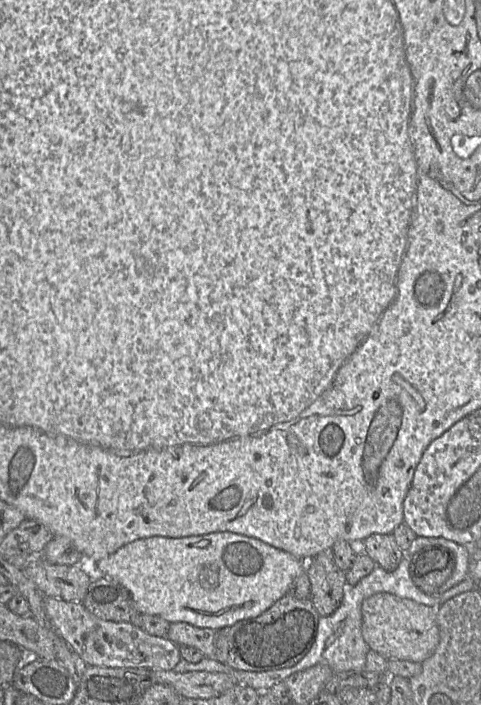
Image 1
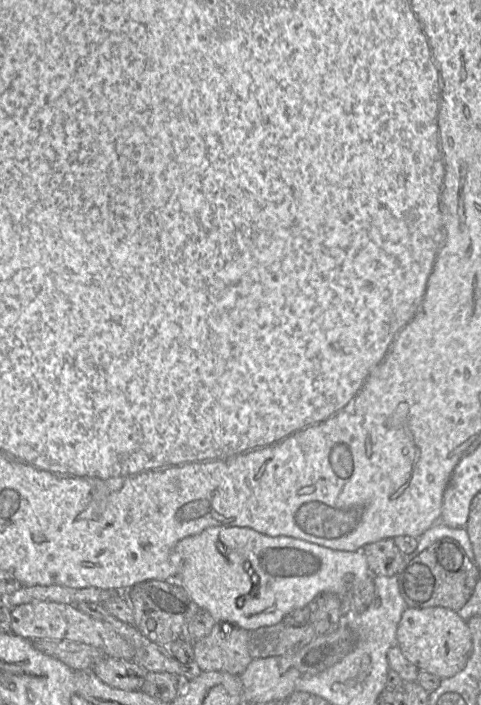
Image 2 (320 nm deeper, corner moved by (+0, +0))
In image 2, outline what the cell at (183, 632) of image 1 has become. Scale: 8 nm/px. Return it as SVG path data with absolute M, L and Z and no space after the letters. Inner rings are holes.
M217 623L204 638L192 642L194 661L202 672L218 671L240 675L253 660L249 653L250 631Z

